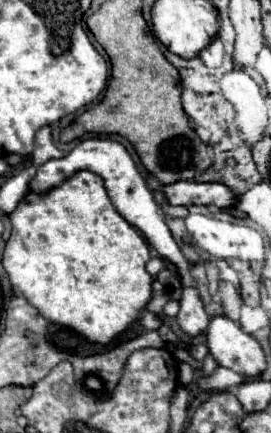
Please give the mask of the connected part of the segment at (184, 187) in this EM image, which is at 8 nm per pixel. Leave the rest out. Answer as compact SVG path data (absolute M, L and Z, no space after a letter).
M174 182L168 186L162 186L164 196L174 206L216 206L216 208L230 208L230 202L234 202L234 194L224 184L202 184L202 182Z

